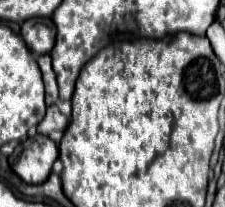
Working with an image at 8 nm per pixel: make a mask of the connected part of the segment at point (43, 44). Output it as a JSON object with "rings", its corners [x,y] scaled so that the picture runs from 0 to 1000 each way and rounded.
{"rings":[[[133,87],[89,135],[98,193],[151,261],[213,261],[240,232],[240,116],[213,87]]]}

